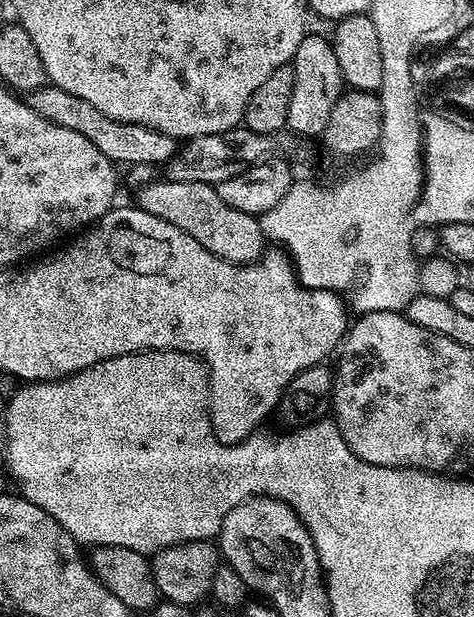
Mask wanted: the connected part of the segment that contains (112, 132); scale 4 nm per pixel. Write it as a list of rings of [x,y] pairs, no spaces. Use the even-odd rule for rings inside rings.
[[[55,86],[37,88],[35,92],[27,93],[26,102],[42,118],[46,118],[46,122],[54,122],[54,126],[66,126],[66,130],[74,130],[78,134],[83,134],[117,166],[123,166],[123,164],[164,164],[175,152],[177,155],[177,137],[167,136],[146,126],[106,118],[106,114],[102,114],[102,110],[90,106],[90,102],[86,102],[86,98],[78,98],[78,94],[66,94],[66,90],[61,88]]]

